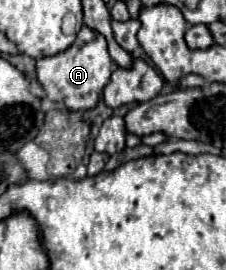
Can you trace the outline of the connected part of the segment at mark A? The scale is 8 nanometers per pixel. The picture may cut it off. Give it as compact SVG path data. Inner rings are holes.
M87 26L81 28L77 34L75 44L49 58L41 58L37 62L37 80L41 82L45 94L53 102L63 102L65 108L71 108L73 112L87 112L93 110L99 104L101 92L107 86L107 80L111 78L111 58L107 52L105 38Z

